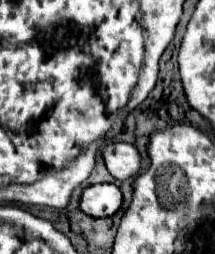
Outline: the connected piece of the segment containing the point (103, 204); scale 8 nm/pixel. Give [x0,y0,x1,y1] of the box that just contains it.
[79,183,123,217]

